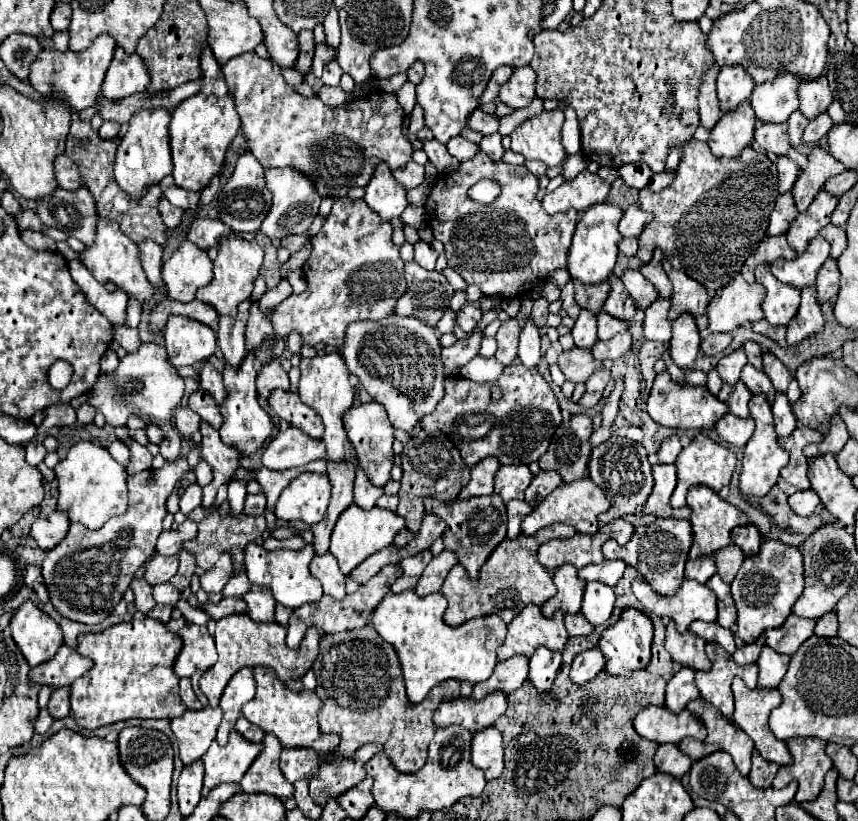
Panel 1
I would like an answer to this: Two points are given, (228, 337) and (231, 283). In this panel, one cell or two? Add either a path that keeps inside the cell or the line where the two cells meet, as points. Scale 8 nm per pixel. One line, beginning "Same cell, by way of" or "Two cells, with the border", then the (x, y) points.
Two cells, with the border (220, 317), (228, 316), (234, 318), (238, 314), (238, 307), (240, 307), (240, 305), (243, 302), (246, 302), (247, 300), (252, 300)

